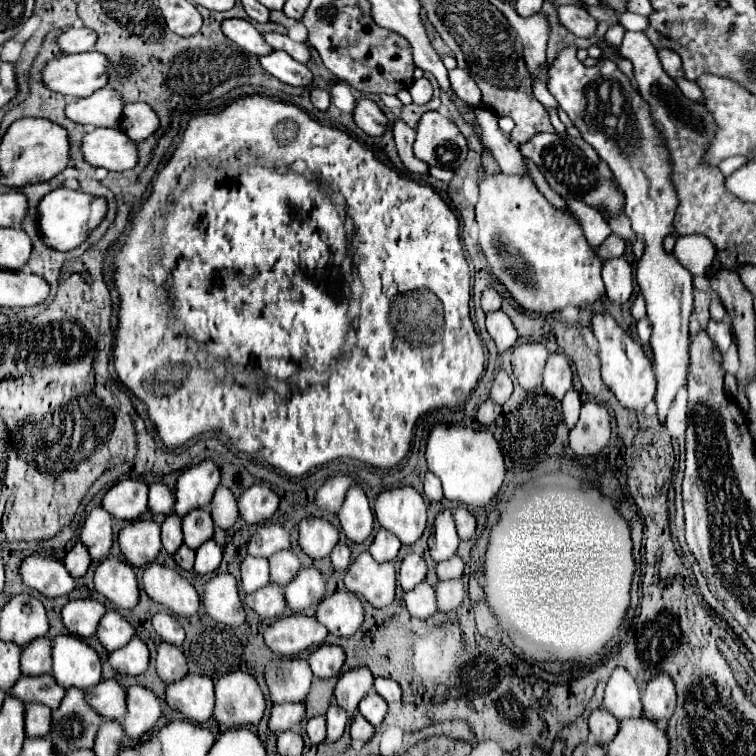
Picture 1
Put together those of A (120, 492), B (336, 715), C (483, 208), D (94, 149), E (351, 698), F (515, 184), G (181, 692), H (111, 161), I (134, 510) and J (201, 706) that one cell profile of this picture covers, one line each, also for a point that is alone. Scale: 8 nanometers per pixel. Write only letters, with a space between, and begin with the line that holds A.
A I
B
C F
D H
E
G J

